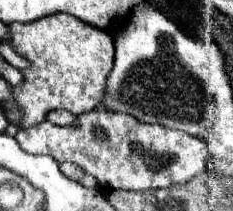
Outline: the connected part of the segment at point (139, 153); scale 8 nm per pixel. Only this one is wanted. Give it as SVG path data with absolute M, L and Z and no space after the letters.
M90 110L78 116L78 126L56 126L52 122L40 122L30 130L18 130L16 140L20 148L28 154L48 154L56 162L72 162L80 166L84 172L92 174L102 188L108 190L150 190L150 188L166 188L192 180L196 174L208 170L210 148L200 140L186 132L178 132L160 124L142 124L134 116L108 112L108 110Z

